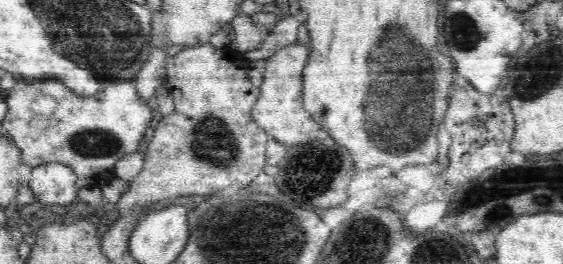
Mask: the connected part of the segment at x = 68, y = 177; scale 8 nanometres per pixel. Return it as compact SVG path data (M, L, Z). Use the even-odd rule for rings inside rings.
M51 161L33 168L28 185L41 204L67 206L76 198L76 180L73 168Z

